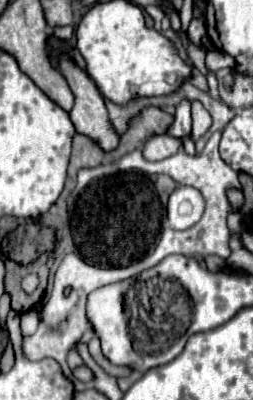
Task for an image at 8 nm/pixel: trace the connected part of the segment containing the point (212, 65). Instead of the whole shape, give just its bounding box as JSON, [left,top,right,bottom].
[205,50,234,70]

